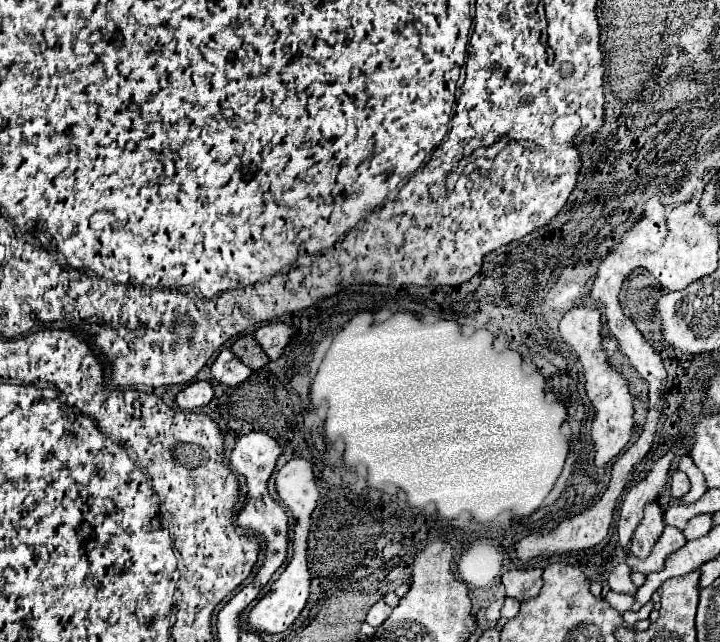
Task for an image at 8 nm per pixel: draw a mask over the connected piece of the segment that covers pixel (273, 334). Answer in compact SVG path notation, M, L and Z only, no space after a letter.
M274 322L274 324L260 326L254 332L254 338L260 342L260 346L268 354L268 358L276 360L276 358L280 358L284 346L288 344L292 334L294 334L294 330L290 326L286 326L282 322Z

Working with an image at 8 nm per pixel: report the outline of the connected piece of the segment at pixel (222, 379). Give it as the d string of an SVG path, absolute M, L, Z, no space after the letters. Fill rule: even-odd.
M224 348L210 366L210 376L224 386L236 386L252 374L252 368L244 366L228 348Z

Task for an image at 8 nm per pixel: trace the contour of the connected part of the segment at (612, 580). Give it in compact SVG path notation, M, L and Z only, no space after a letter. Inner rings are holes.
M618 564L614 568L614 572L608 576L608 586L614 590L614 592L624 592L624 594L636 594L636 586L632 584L630 580L630 568L626 564Z

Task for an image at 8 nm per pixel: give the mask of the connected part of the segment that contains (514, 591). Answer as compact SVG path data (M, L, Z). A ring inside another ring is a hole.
M514 568L504 572L502 584L506 586L506 596L516 600L534 598L542 588L542 570L540 568Z

